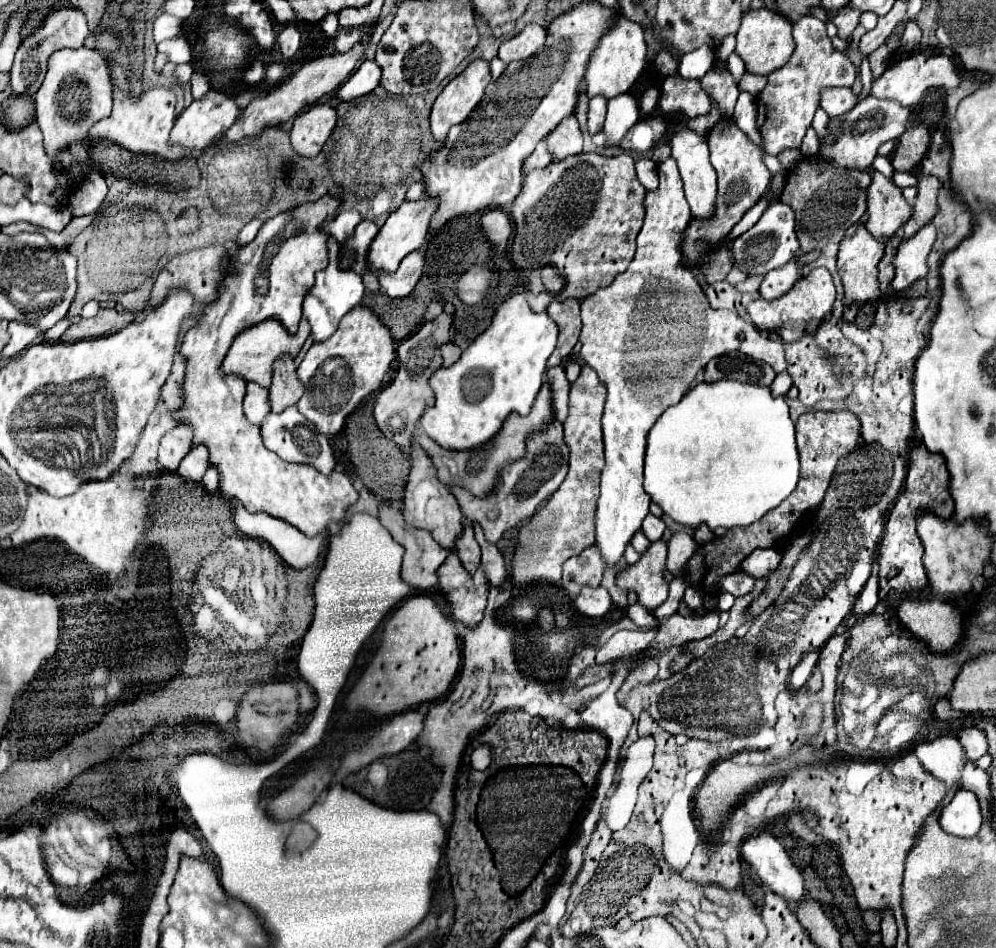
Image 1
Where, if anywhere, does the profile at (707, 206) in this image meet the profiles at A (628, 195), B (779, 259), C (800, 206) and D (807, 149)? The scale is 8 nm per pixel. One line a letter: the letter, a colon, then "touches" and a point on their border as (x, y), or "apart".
A: apart
B: apart
C: apart
D: apart

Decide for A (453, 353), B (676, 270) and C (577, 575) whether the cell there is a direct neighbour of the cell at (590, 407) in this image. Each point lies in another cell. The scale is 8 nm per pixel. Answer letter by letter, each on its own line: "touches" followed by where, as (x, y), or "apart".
A: apart
B: touches (603, 444)
C: touches (571, 557)

